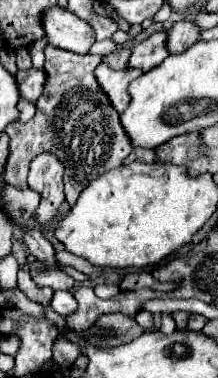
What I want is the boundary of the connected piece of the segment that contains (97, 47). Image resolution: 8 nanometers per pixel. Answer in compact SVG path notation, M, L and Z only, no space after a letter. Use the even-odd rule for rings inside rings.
M104 39L104 41L96 41L94 43L94 47L90 49L90 53L96 53L96 55L102 55L102 57L106 57L106 55L110 55L112 51L114 51L114 43L112 43L112 39Z

